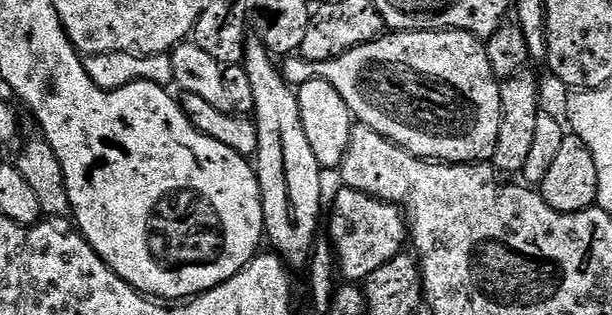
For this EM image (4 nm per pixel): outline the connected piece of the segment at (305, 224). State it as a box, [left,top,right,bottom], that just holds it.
[243,36,323,267]

